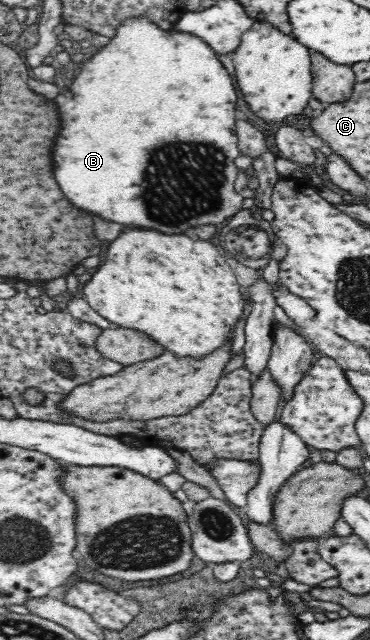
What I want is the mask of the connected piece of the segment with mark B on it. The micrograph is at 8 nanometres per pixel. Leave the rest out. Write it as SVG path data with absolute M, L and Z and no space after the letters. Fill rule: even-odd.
M143 17L126 19L118 27L116 35L110 42L83 64L79 75L74 78L66 91L66 93L60 92L54 99L60 123L52 149L52 163L54 163L54 179L70 205L84 213L89 213L92 217L108 219L110 223L118 223L128 229L150 229L162 235L184 235L188 229L194 227L218 225L242 210L240 206L243 197L236 192L234 185L238 175L234 161L241 155L234 127L238 97L232 79L218 60L218 55L201 39L191 33L176 33L173 28L162 31ZM172 163L184 163L174 179L172 179Z

